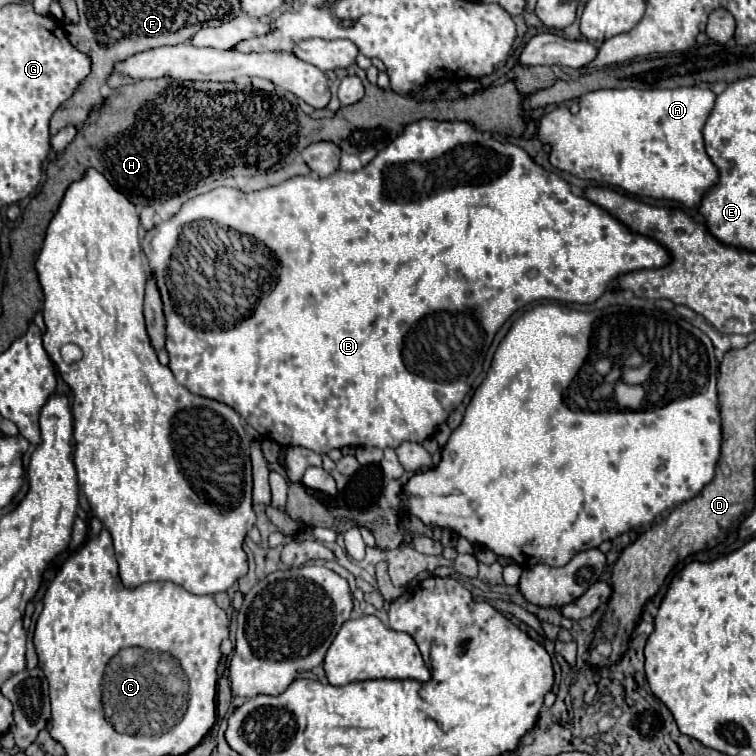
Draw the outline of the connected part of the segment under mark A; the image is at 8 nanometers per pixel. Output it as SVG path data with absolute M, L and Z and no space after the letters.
M707 88L601 89L579 99L577 114L571 114L569 108L557 108L545 114L539 120L537 138L551 146L549 164L557 170L617 186L635 196L675 200L687 208L695 208L701 196L719 180L719 172L705 152L701 134L713 110L713 102L715 94Z

